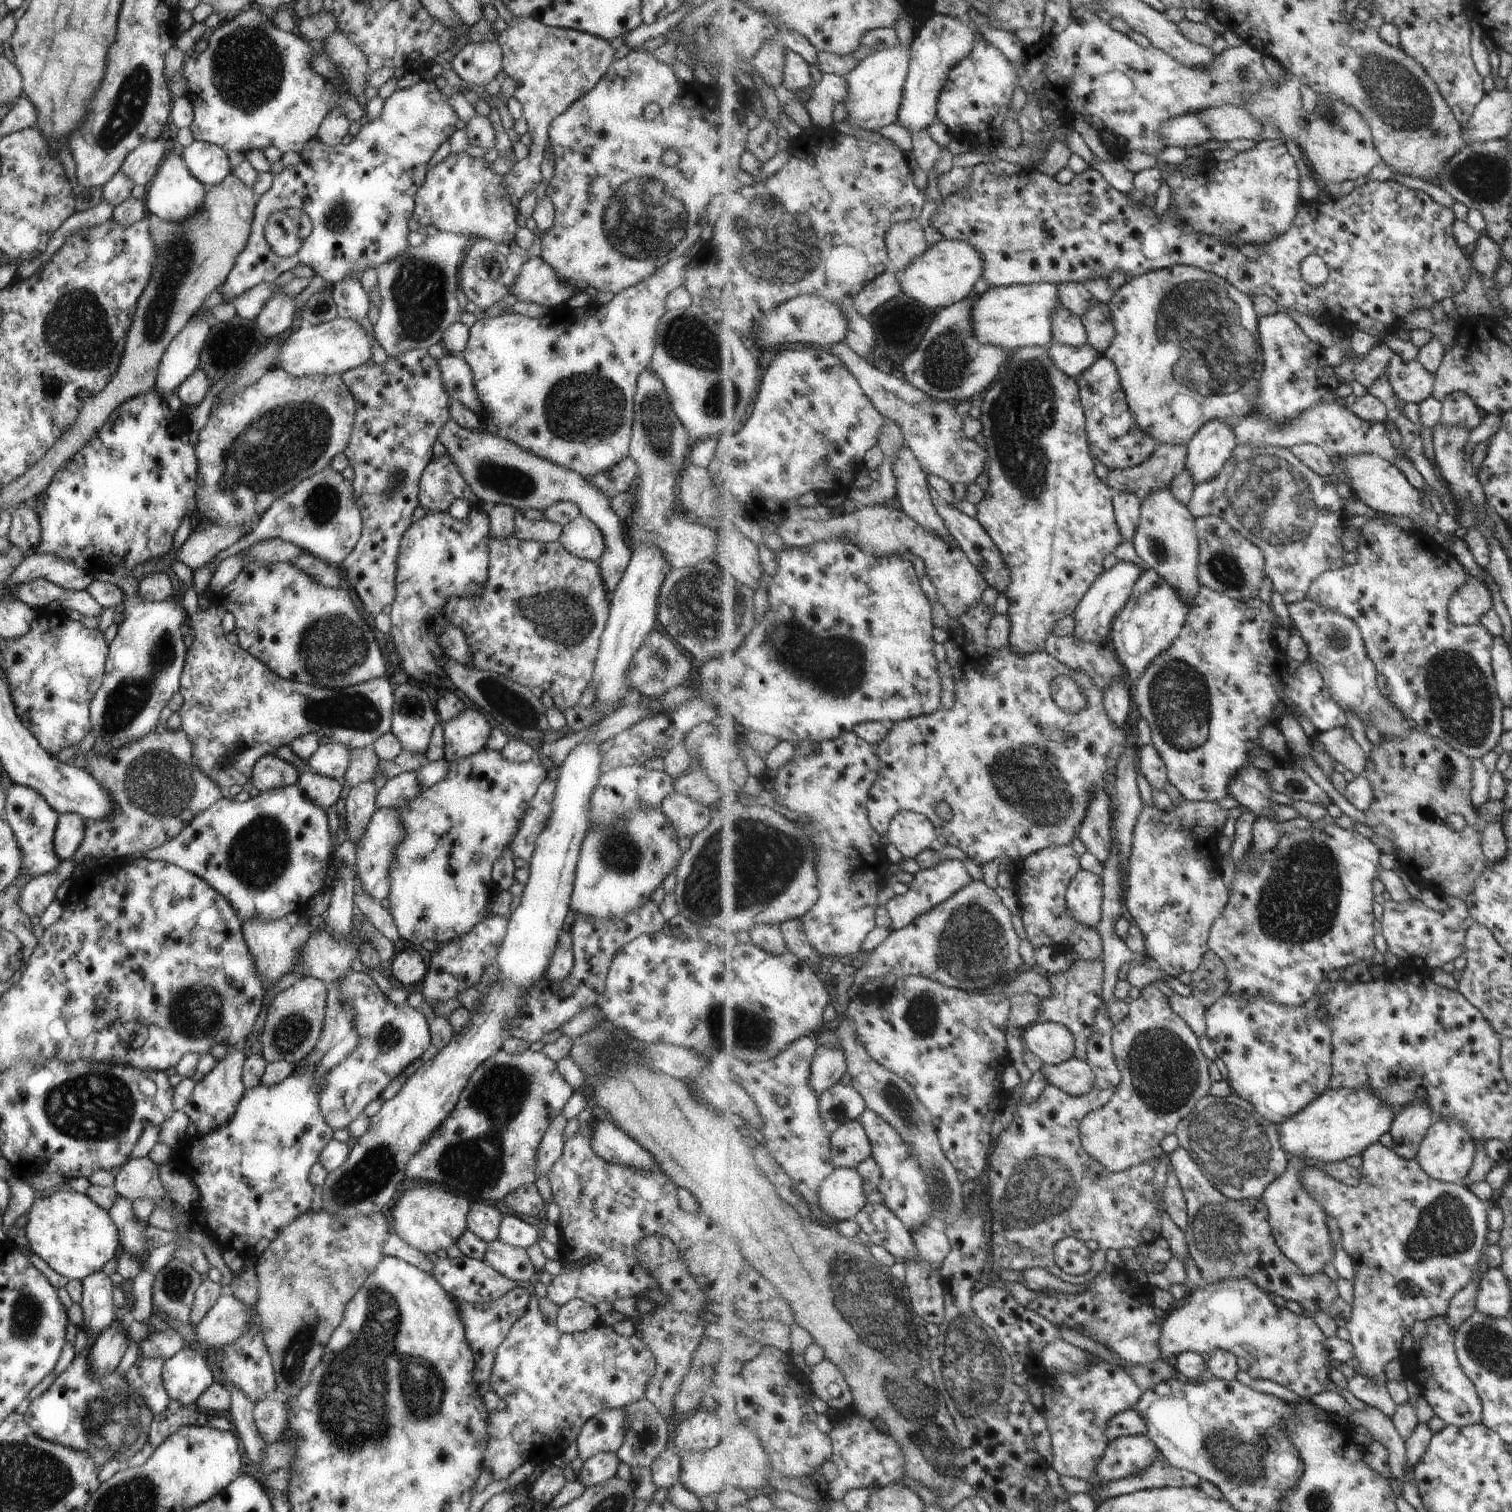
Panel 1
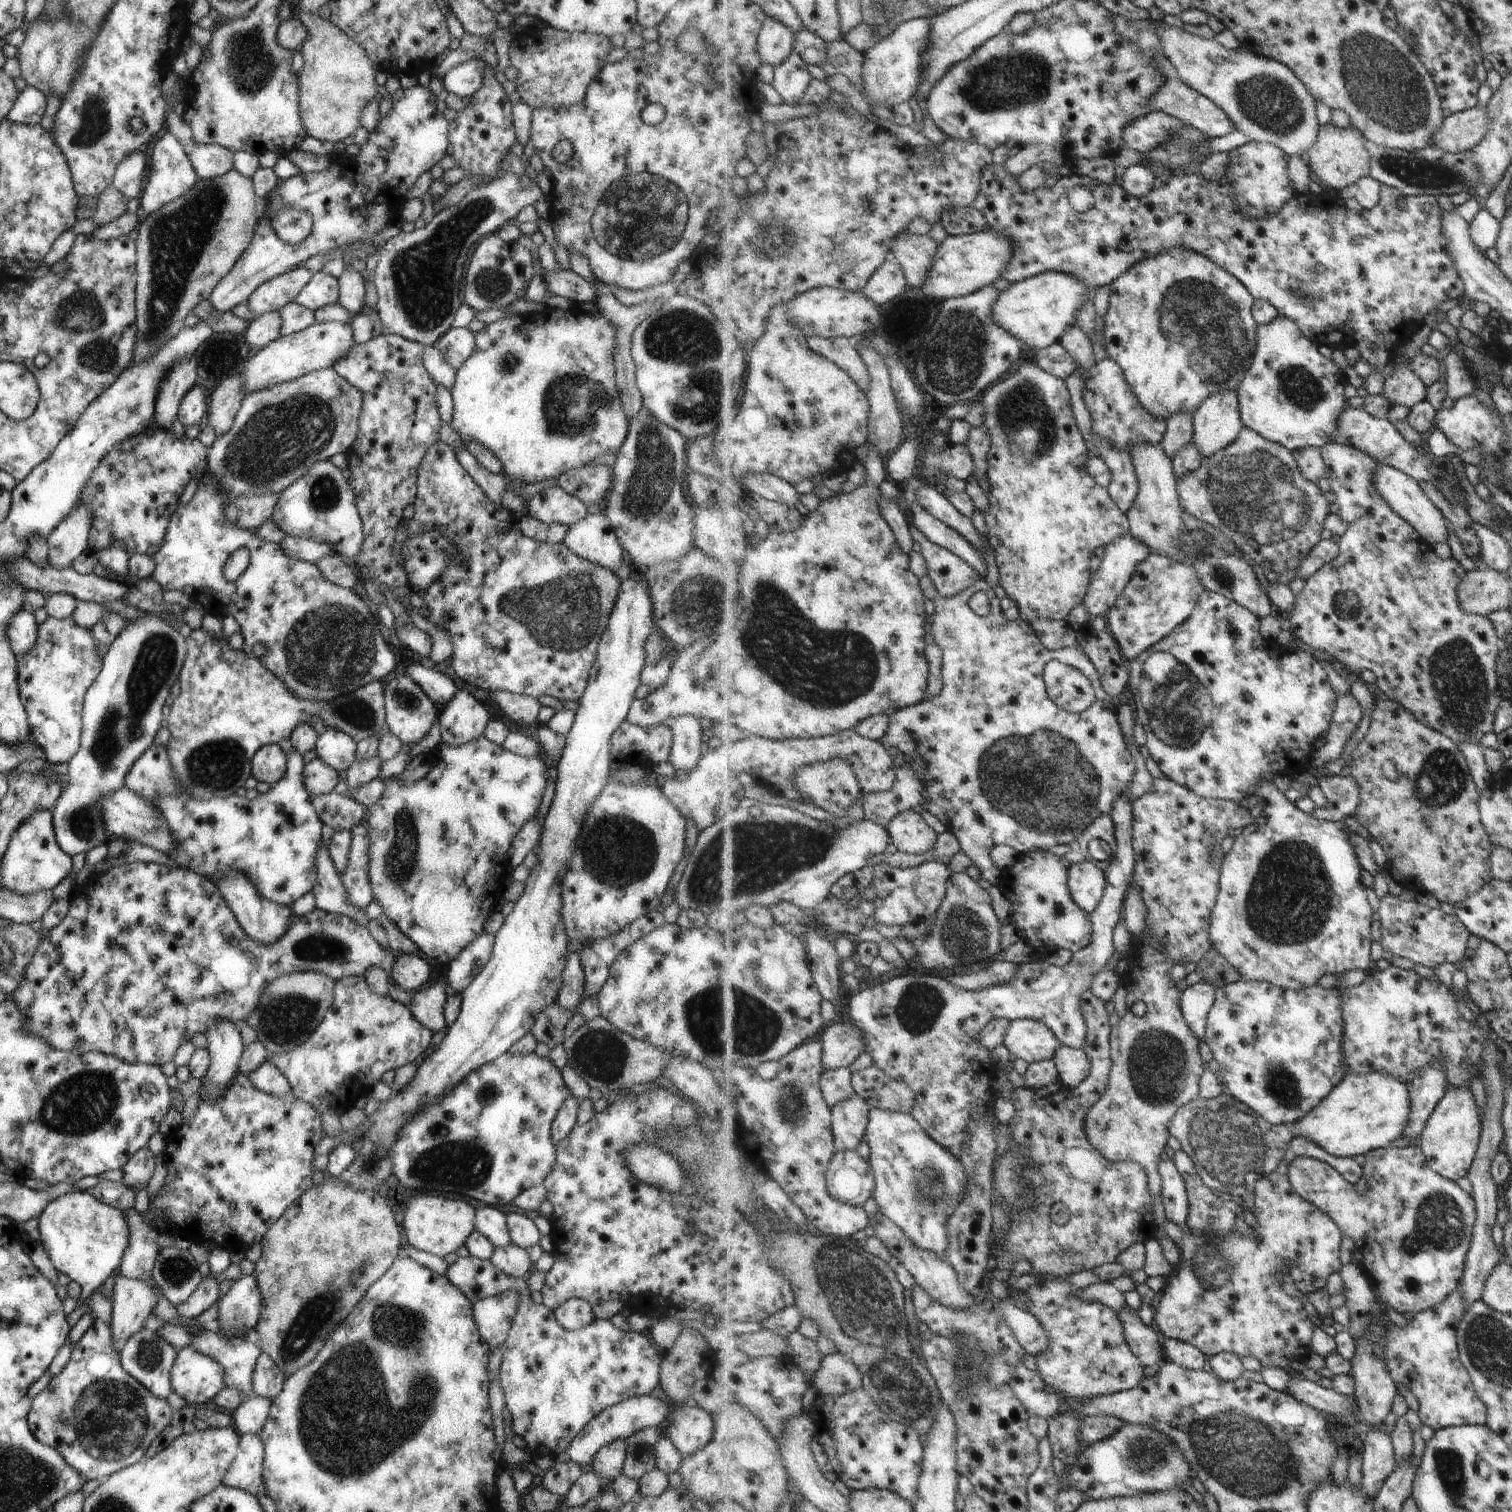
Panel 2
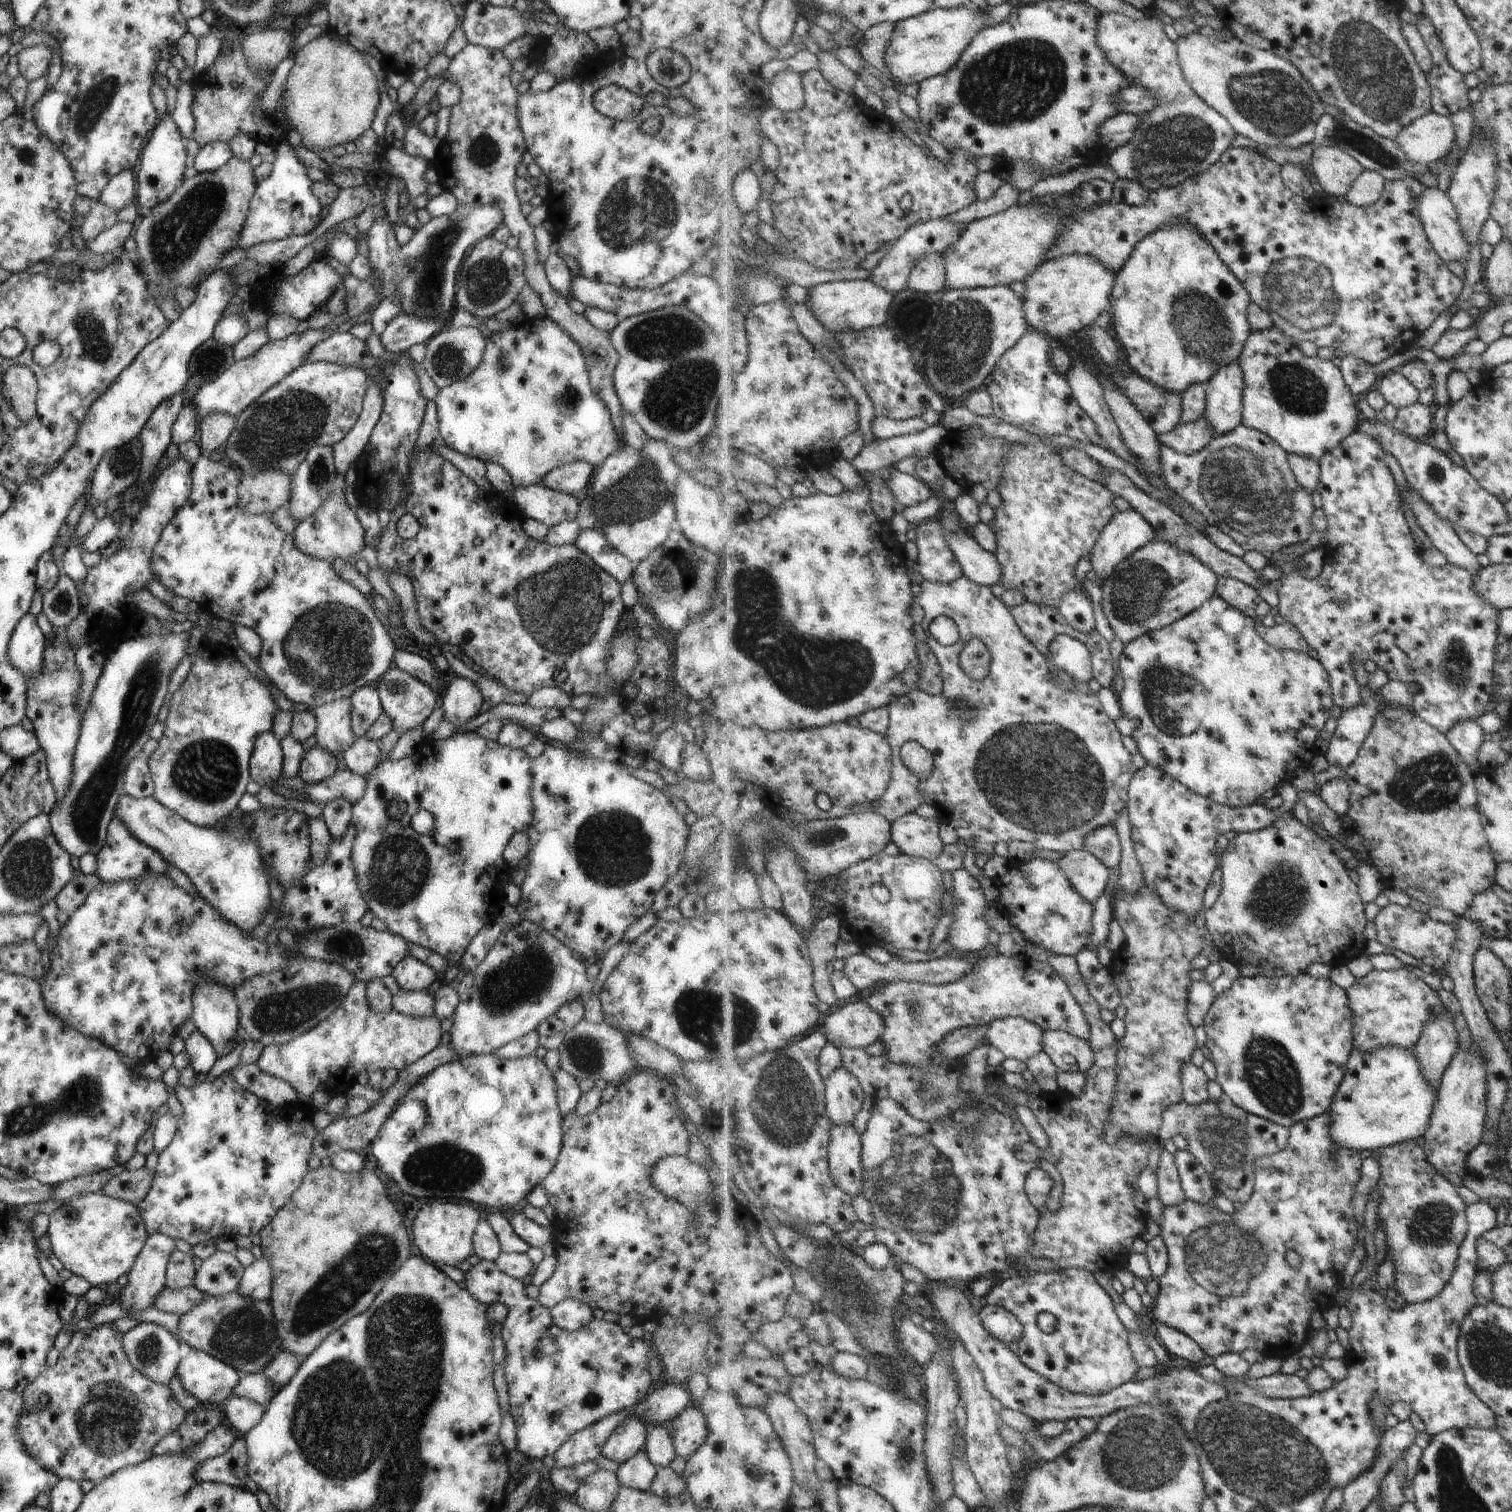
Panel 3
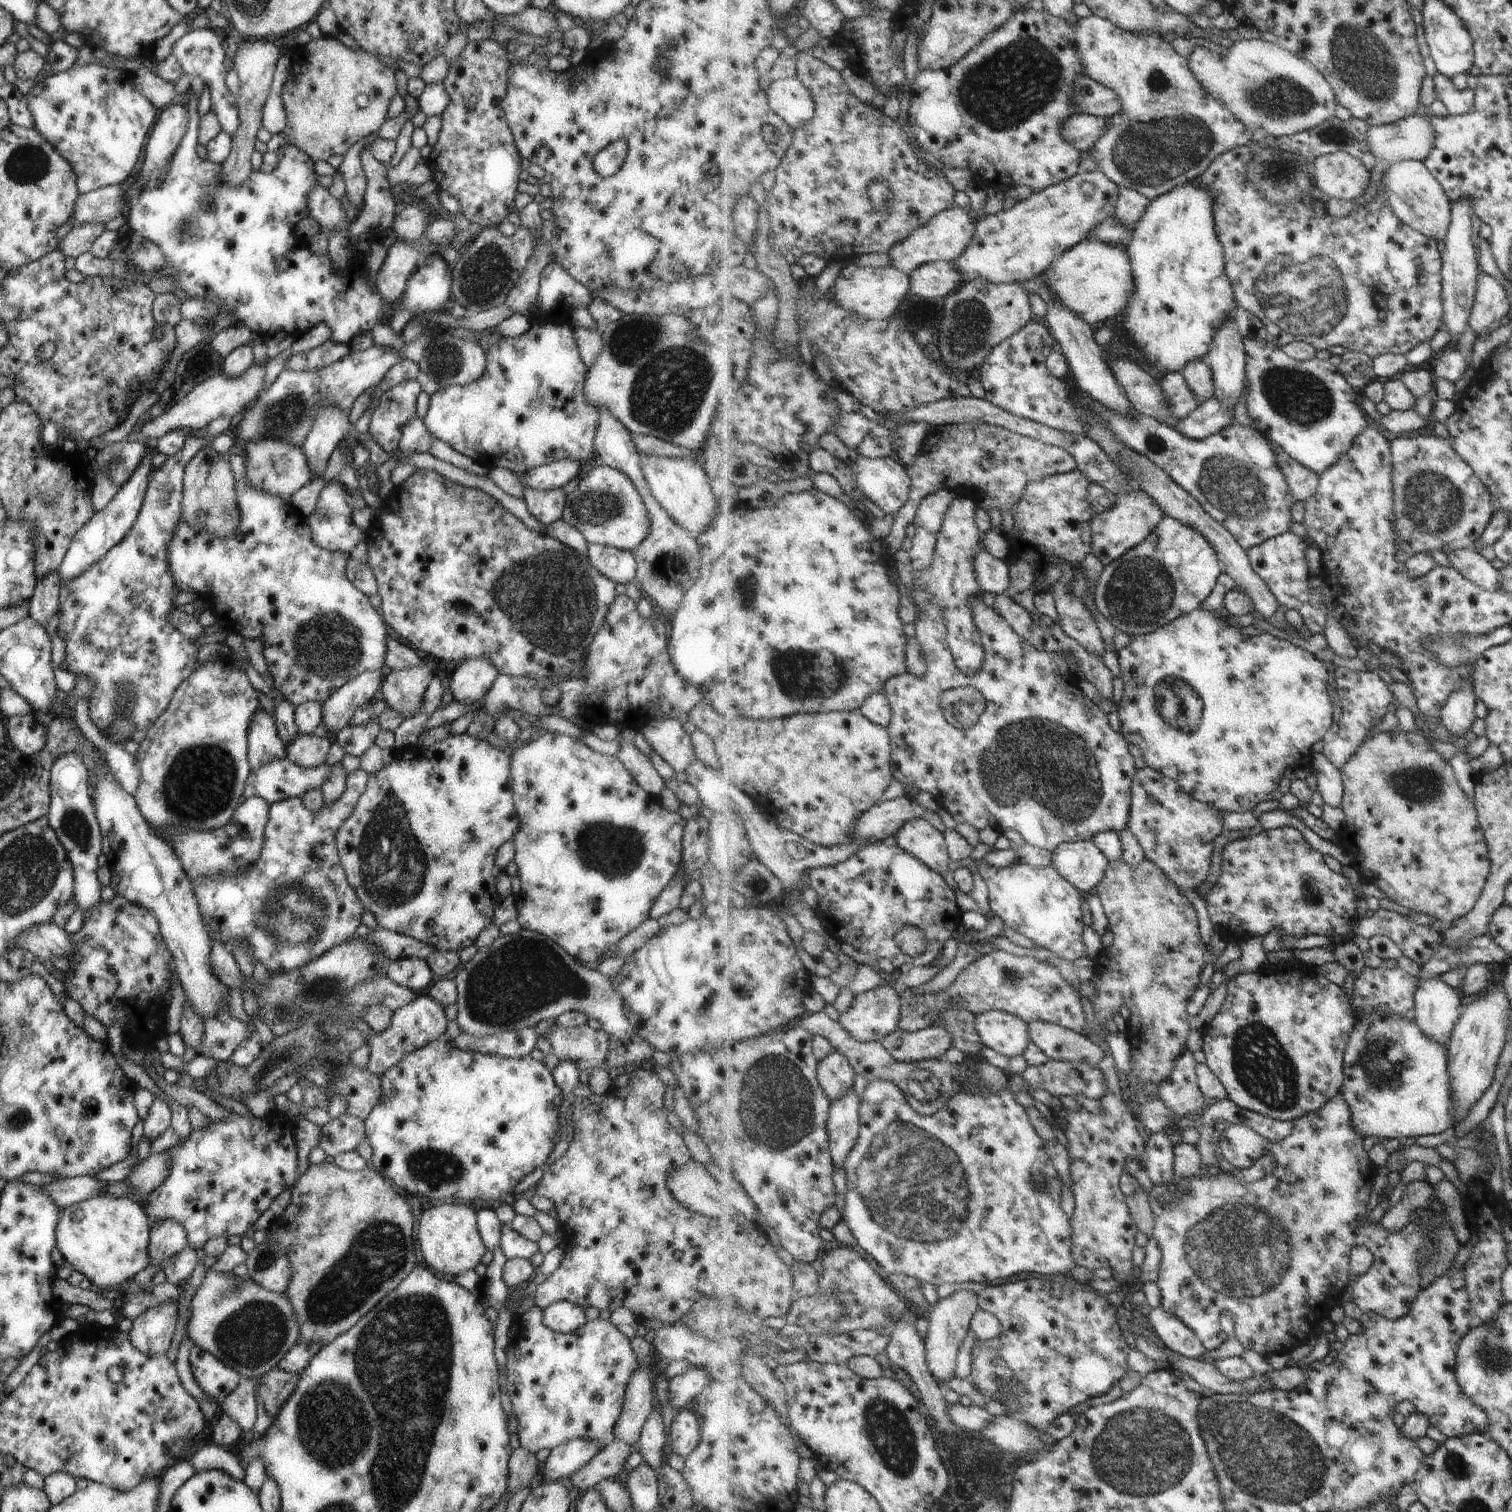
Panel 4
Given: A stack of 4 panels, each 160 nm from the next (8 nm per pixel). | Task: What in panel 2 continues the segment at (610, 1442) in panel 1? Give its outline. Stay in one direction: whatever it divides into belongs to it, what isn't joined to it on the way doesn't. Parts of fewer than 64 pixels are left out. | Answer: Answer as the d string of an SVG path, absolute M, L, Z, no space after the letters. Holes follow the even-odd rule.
M641 1395L638 1397L629 1397L621 1402L612 1404L598 1412L581 1430L577 1436L570 1440L569 1446L565 1453L569 1457L569 1461L579 1464L589 1464L593 1455L604 1444L609 1441L627 1440L636 1430L645 1427L661 1426L667 1411L672 1407L666 1401L666 1404L658 1399L652 1398L650 1395Z

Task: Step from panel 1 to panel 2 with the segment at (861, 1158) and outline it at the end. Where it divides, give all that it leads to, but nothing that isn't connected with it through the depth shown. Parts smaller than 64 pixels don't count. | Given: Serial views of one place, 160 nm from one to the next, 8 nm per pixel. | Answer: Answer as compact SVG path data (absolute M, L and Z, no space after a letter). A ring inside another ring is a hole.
M862 1096L838 1102L832 1108L836 1152L857 1151L866 1140L872 1107Z

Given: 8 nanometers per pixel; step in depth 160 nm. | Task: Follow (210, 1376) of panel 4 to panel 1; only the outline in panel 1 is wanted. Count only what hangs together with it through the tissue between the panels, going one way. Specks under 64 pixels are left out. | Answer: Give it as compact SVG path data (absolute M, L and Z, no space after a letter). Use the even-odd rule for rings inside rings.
M185 1346L163 1361L160 1377L167 1396L188 1407L214 1382L203 1352Z

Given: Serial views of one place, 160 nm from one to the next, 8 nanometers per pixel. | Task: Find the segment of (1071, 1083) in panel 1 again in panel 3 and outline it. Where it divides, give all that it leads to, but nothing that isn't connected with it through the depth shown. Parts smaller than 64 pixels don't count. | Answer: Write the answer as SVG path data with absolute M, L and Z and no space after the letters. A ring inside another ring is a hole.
M1047 1030L1044 1032L1044 1044L1044 1052L1052 1058L1058 1073L1081 1072L1086 1076L1096 1063L1092 1045L1069 1032Z

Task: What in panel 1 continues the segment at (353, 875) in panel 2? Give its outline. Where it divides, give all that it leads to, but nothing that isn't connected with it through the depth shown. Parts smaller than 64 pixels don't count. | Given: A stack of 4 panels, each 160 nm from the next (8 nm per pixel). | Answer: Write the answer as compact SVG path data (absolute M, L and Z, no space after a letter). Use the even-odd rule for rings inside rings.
M381 807L373 812L369 822L366 824L364 833L355 843L355 876L357 876L358 883L361 883L362 891L366 895L372 896L375 900L381 901L383 898L388 898L390 887L388 868L390 862L394 859L394 849L402 841L403 834L404 828L400 825L396 810L393 807Z

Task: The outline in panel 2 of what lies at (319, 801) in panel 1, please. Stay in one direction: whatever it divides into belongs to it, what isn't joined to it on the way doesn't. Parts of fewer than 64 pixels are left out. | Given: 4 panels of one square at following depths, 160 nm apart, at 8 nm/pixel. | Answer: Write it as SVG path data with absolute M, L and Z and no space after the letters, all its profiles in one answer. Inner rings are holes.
M319 757L311 759L302 768L303 784L310 796L329 793L338 782L337 776L339 776L337 771Z

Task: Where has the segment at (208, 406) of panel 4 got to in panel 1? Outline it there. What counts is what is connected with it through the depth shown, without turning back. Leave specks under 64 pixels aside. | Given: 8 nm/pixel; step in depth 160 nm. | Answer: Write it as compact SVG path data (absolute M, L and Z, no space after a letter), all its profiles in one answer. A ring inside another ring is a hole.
M335 316L330 321L301 326L291 332L281 343L276 362L270 368L277 367L293 376L340 375L371 359L371 339L372 334L366 332L360 323Z

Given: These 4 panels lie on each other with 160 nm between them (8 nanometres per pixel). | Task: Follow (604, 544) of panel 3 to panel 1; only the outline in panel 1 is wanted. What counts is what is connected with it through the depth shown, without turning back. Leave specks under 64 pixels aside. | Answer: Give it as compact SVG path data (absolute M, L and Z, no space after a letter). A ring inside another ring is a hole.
M581 513L562 526L558 541L569 554L583 560L595 561L604 551L601 531Z

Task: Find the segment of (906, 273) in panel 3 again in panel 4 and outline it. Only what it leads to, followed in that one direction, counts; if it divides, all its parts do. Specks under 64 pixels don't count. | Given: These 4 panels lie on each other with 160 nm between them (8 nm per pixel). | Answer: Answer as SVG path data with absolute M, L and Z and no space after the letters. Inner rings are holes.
M955 206L952 209L935 215L926 225L916 228L916 231L902 243L897 243L889 252L889 258L893 267L910 274L920 266L935 261L947 261L953 263L956 258L969 246L976 233L978 220L969 216L969 210Z

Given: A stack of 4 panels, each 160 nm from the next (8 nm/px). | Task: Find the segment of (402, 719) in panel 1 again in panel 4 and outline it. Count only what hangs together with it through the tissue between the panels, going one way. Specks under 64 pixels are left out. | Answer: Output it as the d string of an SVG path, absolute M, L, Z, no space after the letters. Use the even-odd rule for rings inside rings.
M426 659L416 667L387 670L378 695L387 707L395 709L404 718L413 716L419 711L423 692L427 690L429 680L436 675L438 666L431 659Z

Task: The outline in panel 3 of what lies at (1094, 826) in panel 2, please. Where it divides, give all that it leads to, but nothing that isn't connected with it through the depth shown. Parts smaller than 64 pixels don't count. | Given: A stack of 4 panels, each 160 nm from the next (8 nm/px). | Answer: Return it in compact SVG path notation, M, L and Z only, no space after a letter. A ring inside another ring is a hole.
M1114 826L1099 828L1089 835L1084 849L1103 860L1110 870L1117 870L1121 865L1122 846Z

